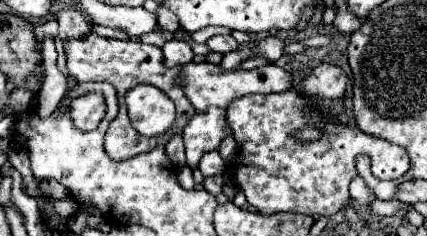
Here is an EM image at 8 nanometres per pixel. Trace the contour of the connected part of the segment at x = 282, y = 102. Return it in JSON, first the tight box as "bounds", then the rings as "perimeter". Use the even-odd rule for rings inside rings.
{"bounds":[227,91,409,217],"perimeter":[[[285,91],[285,93],[269,93],[269,95],[245,95],[229,105],[227,119],[233,127],[233,137],[236,141],[236,150],[232,160],[233,177],[241,185],[241,189],[247,195],[247,201],[261,211],[263,215],[279,213],[279,211],[293,211],[301,215],[311,217],[331,217],[339,209],[347,205],[349,199],[349,183],[357,175],[355,159],[359,155],[371,157],[372,173],[379,179],[401,179],[409,171],[409,157],[405,155],[403,147],[397,147],[393,143],[383,143],[383,139],[365,135],[357,131],[357,127],[341,127],[335,123],[329,123],[325,117],[313,115],[305,111],[307,101],[297,91]],[[317,121],[323,137],[313,143],[299,143],[293,139],[293,131],[301,129],[305,123]]]}

